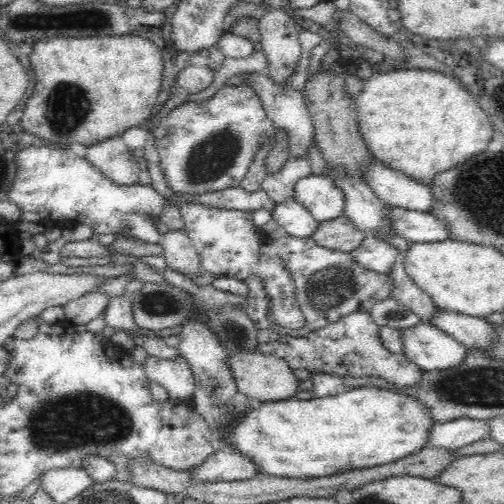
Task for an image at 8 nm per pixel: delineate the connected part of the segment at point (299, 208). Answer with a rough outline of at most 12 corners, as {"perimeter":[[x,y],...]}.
{"perimeter":[[293,198],[270,212],[285,234],[310,237],[319,223]]}

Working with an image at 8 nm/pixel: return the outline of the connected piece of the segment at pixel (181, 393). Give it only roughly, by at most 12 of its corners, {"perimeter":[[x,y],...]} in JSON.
{"perimeter":[[148,355],[142,367],[168,399],[188,401],[194,378],[186,360]]}

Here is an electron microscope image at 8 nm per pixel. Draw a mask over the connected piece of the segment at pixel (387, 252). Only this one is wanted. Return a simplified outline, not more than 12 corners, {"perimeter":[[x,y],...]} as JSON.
{"perimeter":[[368,234],[348,257],[366,270],[386,274],[398,248]]}

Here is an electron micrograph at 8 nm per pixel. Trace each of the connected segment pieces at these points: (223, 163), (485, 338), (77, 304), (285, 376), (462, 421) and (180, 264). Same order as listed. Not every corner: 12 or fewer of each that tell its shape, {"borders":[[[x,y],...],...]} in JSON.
{"borders":[[[254,89],[173,108],[156,142],[170,190],[238,187],[276,132]],[[437,308],[428,324],[469,349],[495,342],[495,326]],[[89,293],[70,300],[65,319],[87,325],[112,297]],[[235,351],[227,360],[238,392],[255,403],[297,391],[283,359]],[[484,420],[433,423],[425,448],[453,451],[489,438]],[[170,228],[159,244],[171,270],[198,274],[199,256],[185,229]]]}

